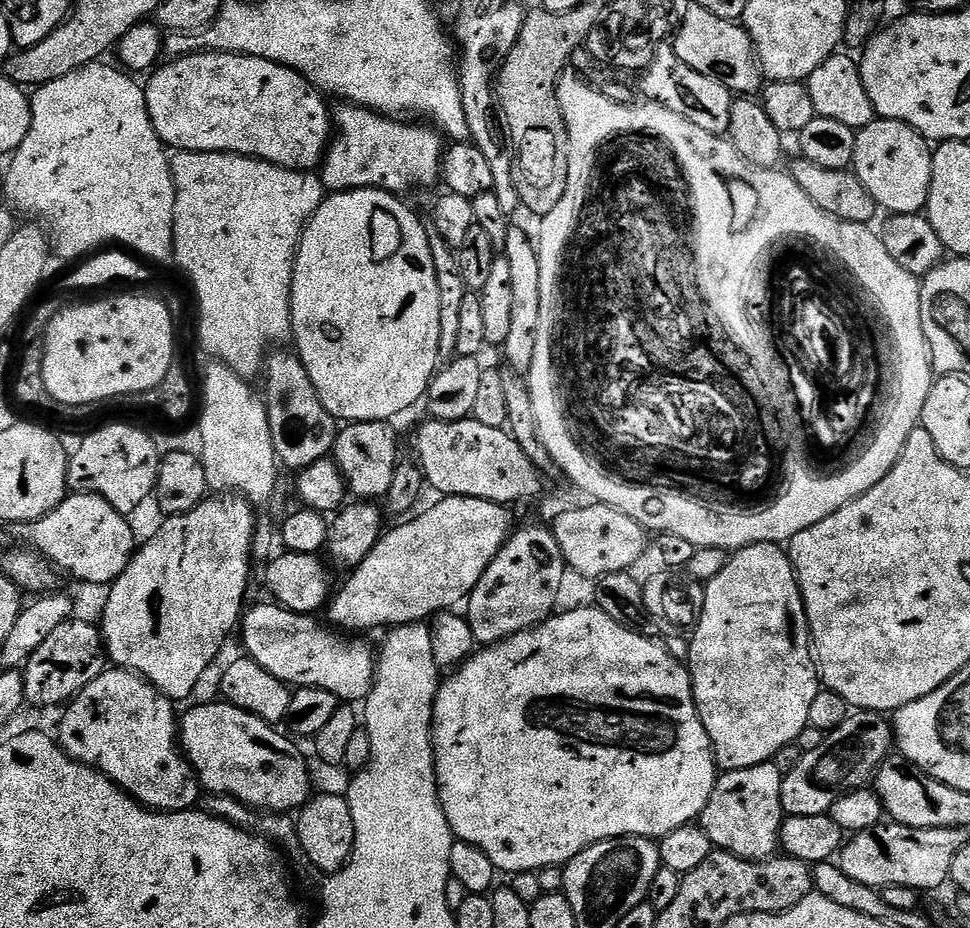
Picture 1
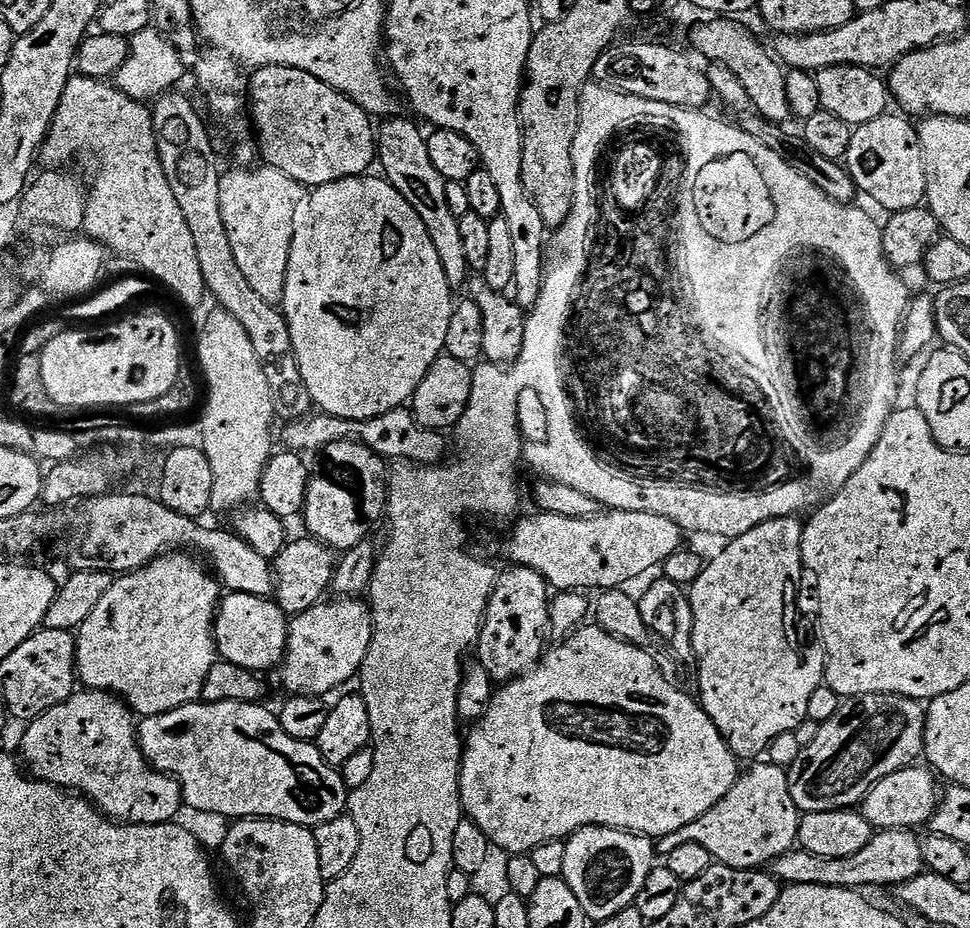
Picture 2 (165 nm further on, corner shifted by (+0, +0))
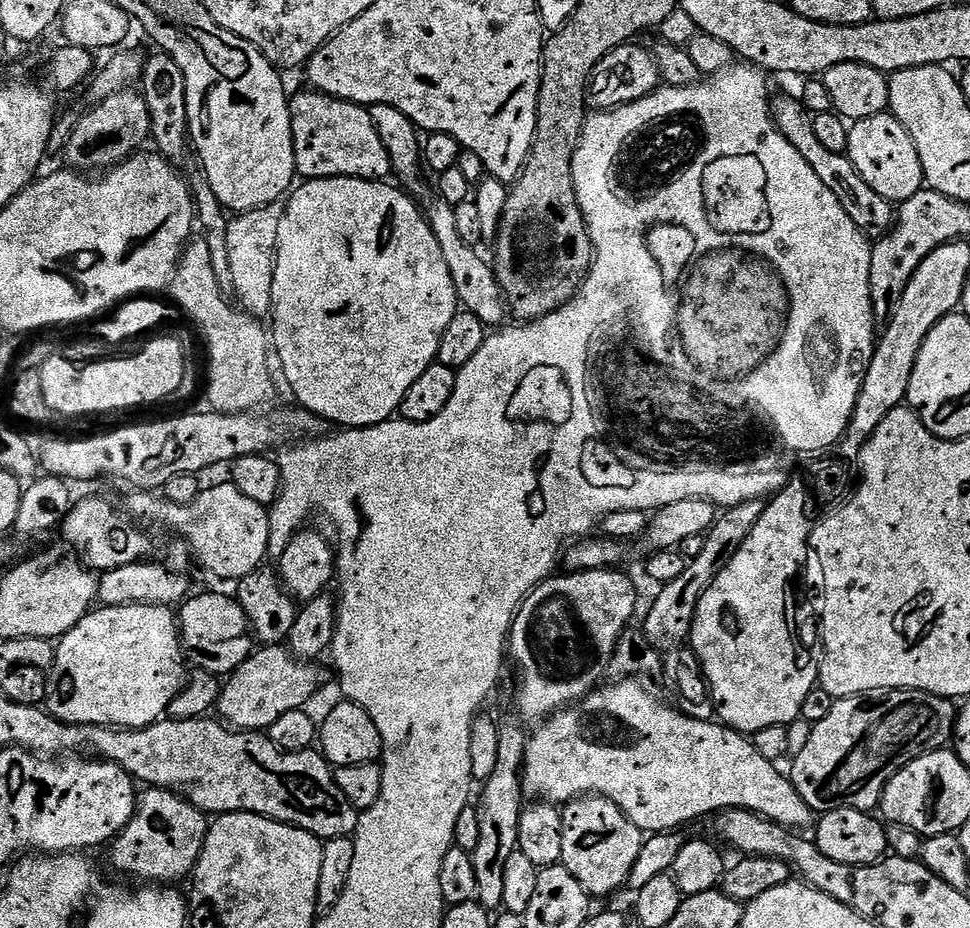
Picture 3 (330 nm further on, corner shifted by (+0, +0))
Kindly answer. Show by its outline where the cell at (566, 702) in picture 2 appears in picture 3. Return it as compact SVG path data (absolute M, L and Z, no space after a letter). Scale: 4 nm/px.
M620 678L616 684L605 683L597 687L588 696L580 701L578 706L569 706L561 711L552 713L547 720L539 725L540 728L534 731L528 738L528 749L524 755L524 771L522 773L522 783L524 786L525 797L539 798L541 801L557 806L567 805L569 802L581 796L605 796L610 802L614 802L638 826L640 831L645 834L655 834L657 832L671 833L673 830L680 830L683 824L688 824L691 820L700 820L703 816L711 817L713 814L719 814L729 808L743 808L746 812L754 812L757 816L764 817L782 825L789 830L804 830L800 828L811 829L814 824L814 813L810 805L803 800L794 787L791 779L779 772L777 765L766 758L762 758L755 748L753 741L743 732L736 732L728 728L725 724L713 722L712 720L698 720L695 716L689 716L683 711L675 712L672 708L667 708L660 700L655 700L646 689L643 688L641 681L636 678Z

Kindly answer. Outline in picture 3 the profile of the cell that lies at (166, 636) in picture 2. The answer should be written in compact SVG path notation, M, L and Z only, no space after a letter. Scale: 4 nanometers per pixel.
M127 604L126 606L97 607L88 612L62 637L59 637L55 645L56 657L52 663L52 669L48 672L48 692L43 698L48 715L58 718L67 724L105 724L107 728L146 728L156 723L167 713L170 702L180 693L184 687L186 671L186 653L180 643L180 625L178 616L172 608L162 608L154 604Z

